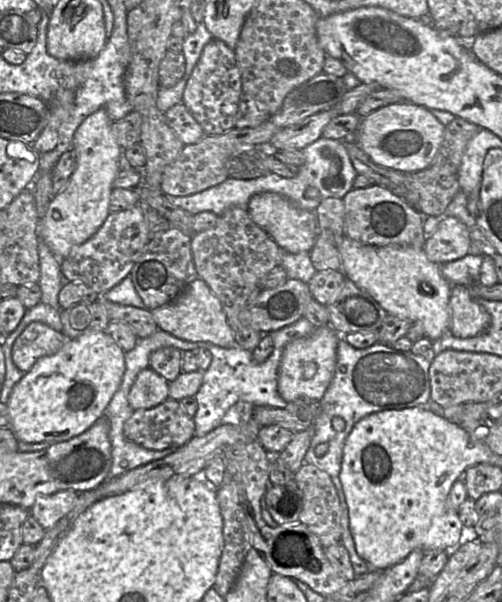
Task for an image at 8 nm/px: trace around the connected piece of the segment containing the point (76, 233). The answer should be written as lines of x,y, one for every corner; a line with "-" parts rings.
103,108
81,123
74,134
72,147
76,154
77,166
66,187
53,197
44,221
38,222
38,240
42,238
60,261
69,256
75,247
90,239
110,214
110,195
114,189
113,182
120,172
120,161
124,153
113,135
112,124
113,121

